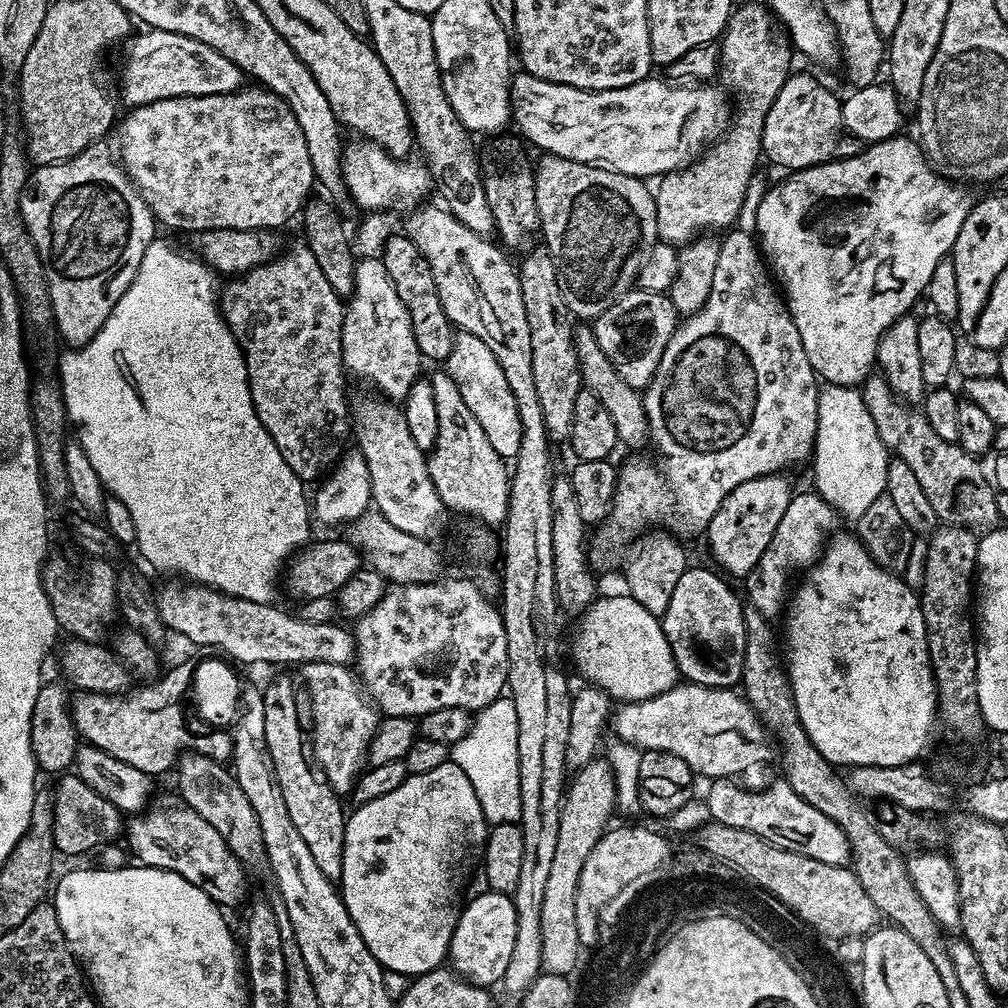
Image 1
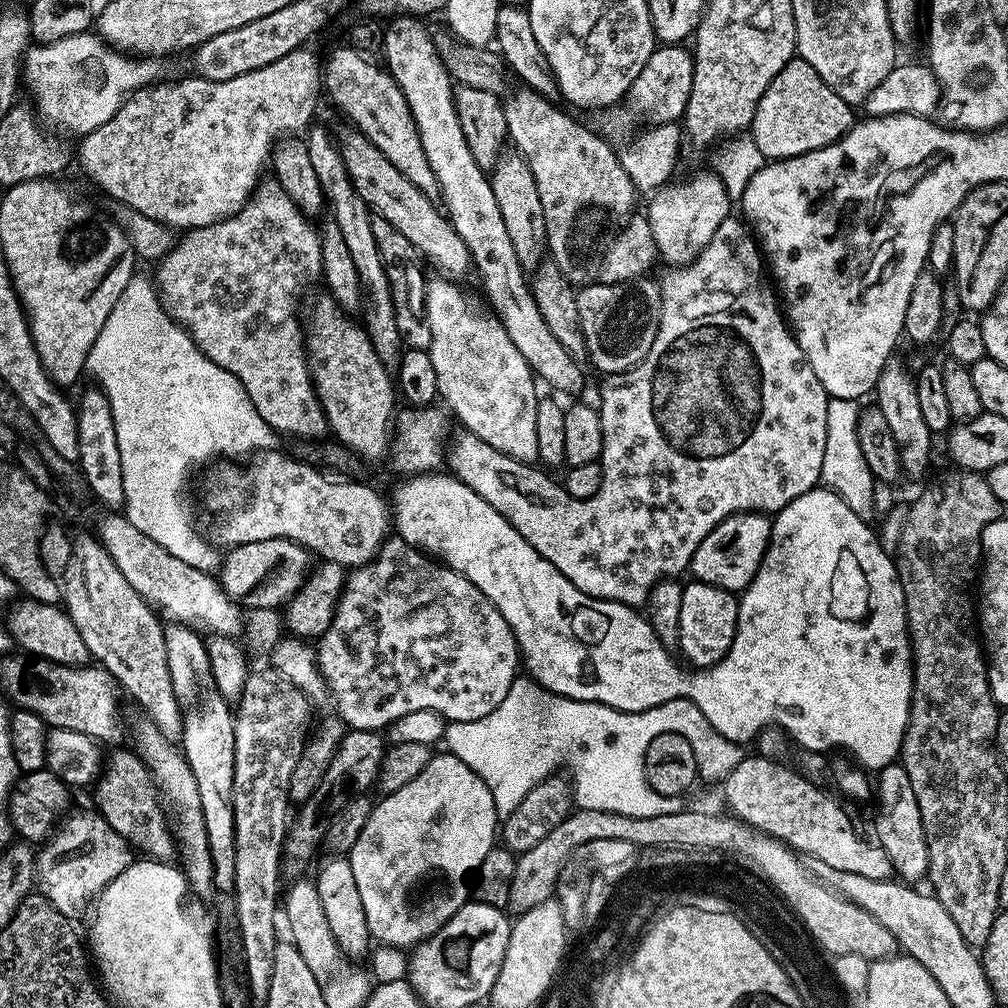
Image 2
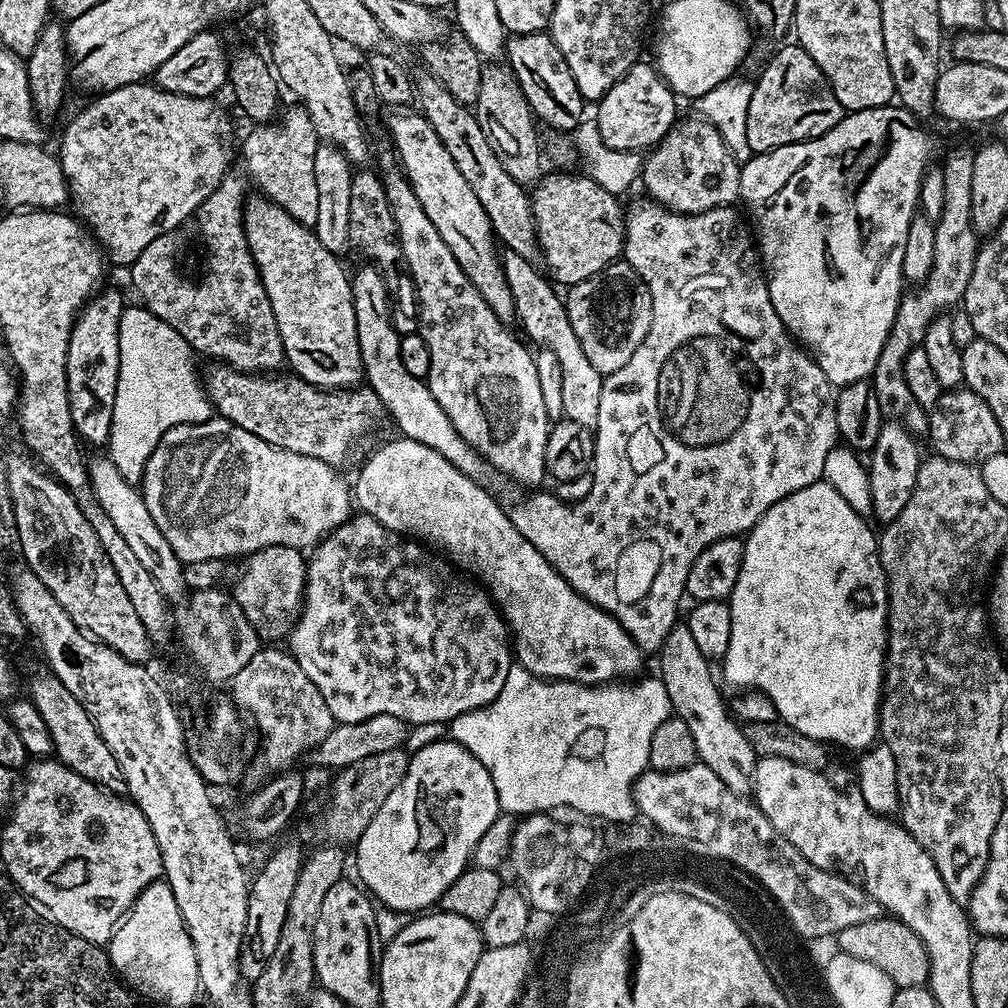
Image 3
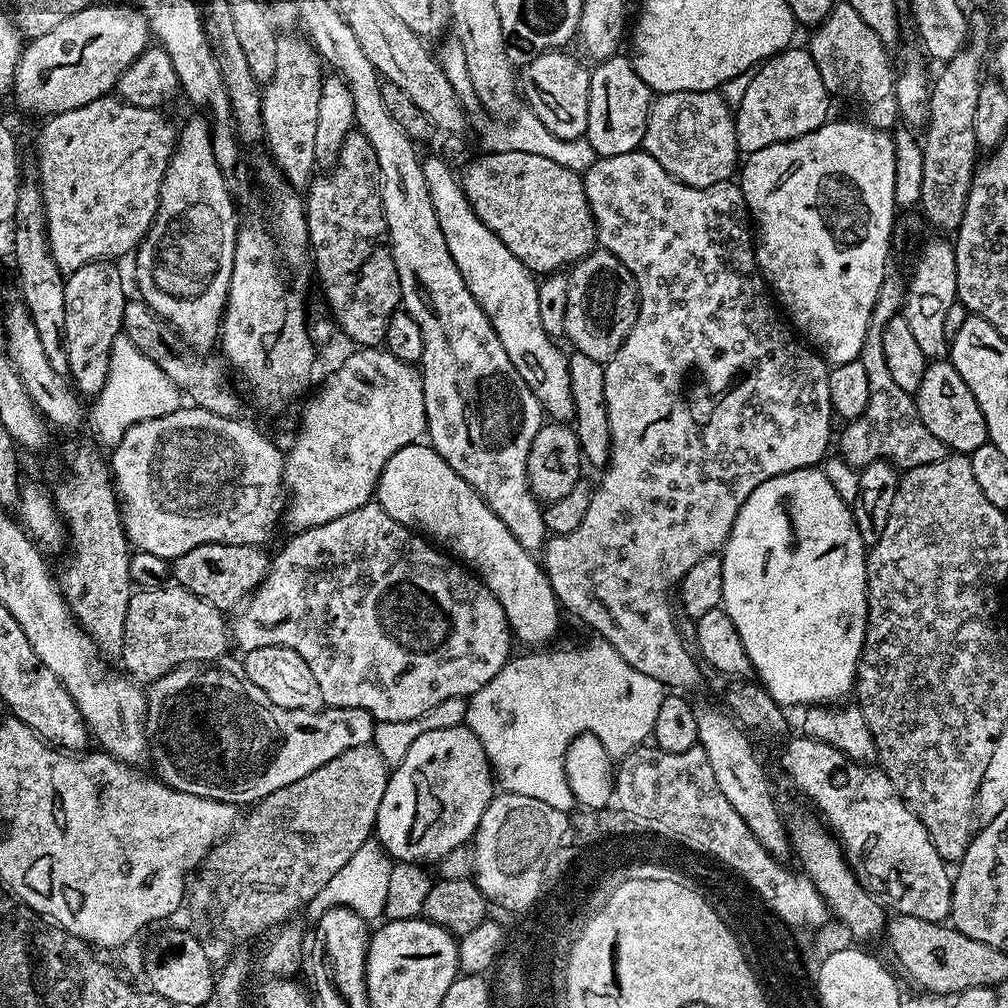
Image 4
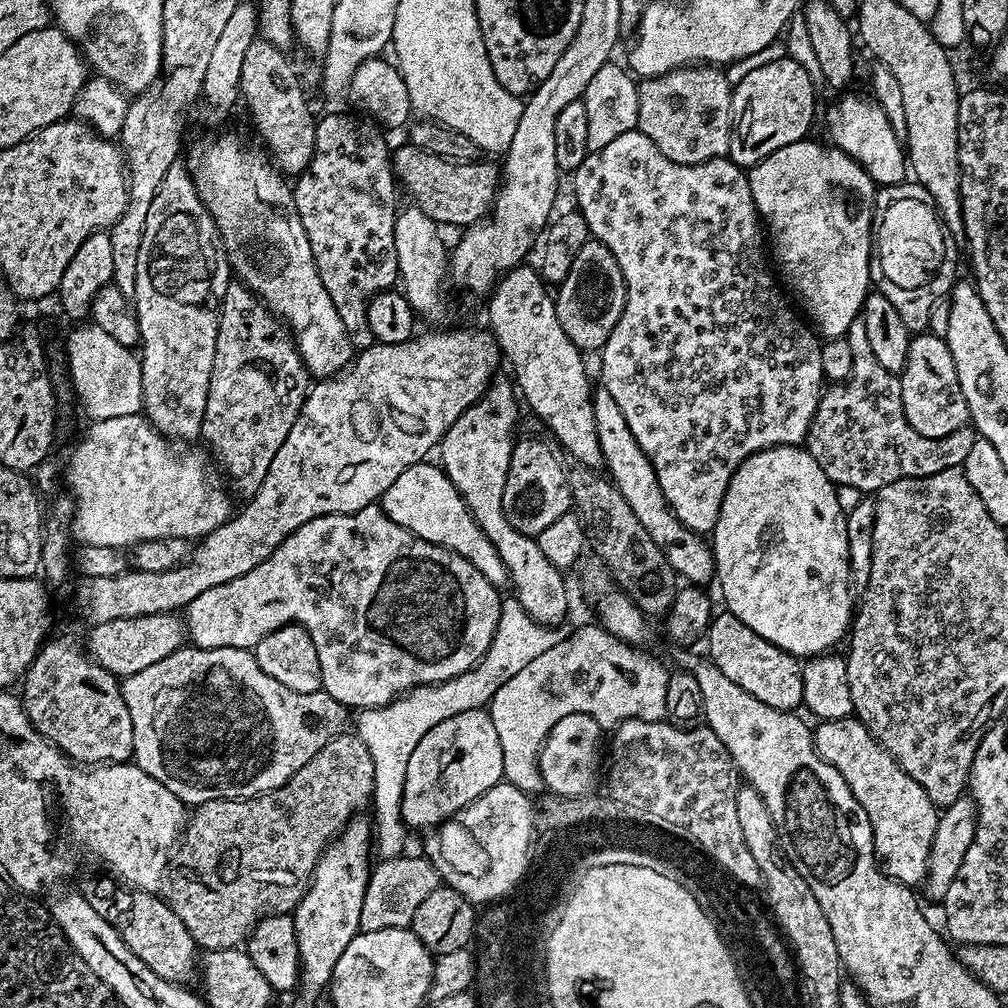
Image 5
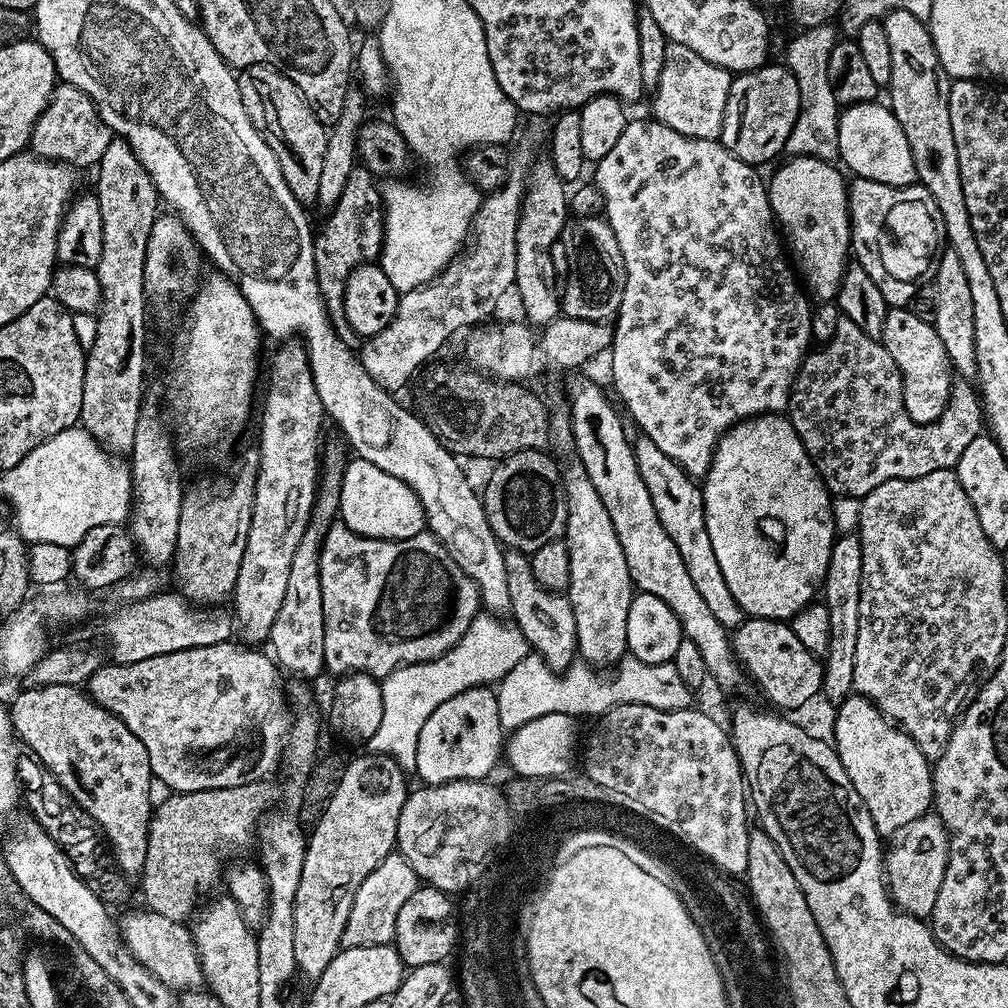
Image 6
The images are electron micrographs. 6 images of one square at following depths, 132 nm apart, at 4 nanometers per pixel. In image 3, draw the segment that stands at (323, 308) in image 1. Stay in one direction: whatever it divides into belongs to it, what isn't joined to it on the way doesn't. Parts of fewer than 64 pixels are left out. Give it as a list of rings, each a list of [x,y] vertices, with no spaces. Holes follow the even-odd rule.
[[[303,106],[295,107],[284,108],[275,122],[252,128],[253,132],[244,140],[244,168],[263,195],[285,208],[298,222],[315,226],[318,222],[318,181],[314,178],[314,154],[318,137],[308,111]],[[235,174],[229,175],[225,183],[202,202],[202,206],[196,211],[194,223],[208,247],[208,269],[204,272],[204,280],[184,280],[184,272],[180,269],[179,235],[167,232],[130,265],[132,272],[132,288],[140,295],[139,303],[154,314],[166,326],[170,326],[178,335],[191,346],[193,353],[209,356],[212,362],[228,365],[229,368],[237,368],[239,372],[254,372],[268,374],[279,364],[285,363],[282,338],[278,334],[278,322],[274,322],[274,310],[270,306],[270,298],[260,281],[260,271],[256,263],[252,261],[252,255],[248,249],[248,243],[244,237],[244,180]]]

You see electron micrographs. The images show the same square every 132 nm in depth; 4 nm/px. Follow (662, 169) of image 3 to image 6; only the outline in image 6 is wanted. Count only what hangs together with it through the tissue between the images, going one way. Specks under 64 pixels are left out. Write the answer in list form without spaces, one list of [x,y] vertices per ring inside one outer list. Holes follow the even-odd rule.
[[[670,42],[666,46],[666,58],[662,62],[658,86],[651,93],[651,115],[683,136],[719,140],[733,79],[733,73],[727,72],[722,66],[714,66],[714,62],[706,62],[706,58],[702,58],[702,54],[694,54],[690,46]]]

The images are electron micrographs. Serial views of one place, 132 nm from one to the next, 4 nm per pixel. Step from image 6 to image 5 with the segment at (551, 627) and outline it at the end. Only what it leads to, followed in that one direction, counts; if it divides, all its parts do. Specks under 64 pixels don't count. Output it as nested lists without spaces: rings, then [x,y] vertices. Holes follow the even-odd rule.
[[[501,378],[493,379],[488,385],[483,396],[468,407],[458,419],[453,422],[448,431],[444,433],[444,439],[438,445],[439,463],[444,472],[450,478],[450,482],[458,490],[458,494],[466,502],[466,506],[471,510],[473,518],[478,522],[482,534],[490,538],[490,542],[498,550],[498,558],[508,571],[510,588],[514,597],[521,604],[522,610],[534,620],[542,625],[563,625],[568,619],[568,588],[564,585],[565,573],[542,554],[538,542],[526,534],[522,534],[514,528],[506,518],[504,507],[502,506],[502,492],[506,490],[506,474],[510,470],[510,458],[512,457],[512,445],[517,439],[516,423],[520,420],[521,401],[518,399],[518,392],[511,383],[508,384]]]

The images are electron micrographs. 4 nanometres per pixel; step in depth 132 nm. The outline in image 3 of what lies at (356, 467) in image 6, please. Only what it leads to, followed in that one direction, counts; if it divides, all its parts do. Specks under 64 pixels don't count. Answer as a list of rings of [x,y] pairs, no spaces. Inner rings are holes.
[[[403,438],[395,439],[396,440],[390,441],[389,444],[382,445],[368,461],[365,459],[363,463],[359,465],[361,468],[360,473],[356,476],[356,484],[354,480],[354,504],[361,513],[373,516],[378,522],[382,522],[382,526],[399,532],[402,536],[415,538],[417,541],[431,546],[437,553],[447,557],[457,569],[463,570],[465,573],[475,577],[490,593],[500,615],[504,617],[505,624],[508,625],[510,640],[514,645],[515,663],[519,665],[519,667],[525,668],[530,674],[543,676],[546,680],[573,680],[575,684],[591,685],[620,682],[625,678],[632,678],[637,675],[635,672],[640,668],[642,653],[639,646],[634,642],[634,638],[630,638],[630,634],[628,634],[623,626],[606,610],[594,606],[589,600],[578,595],[577,592],[552,569],[550,562],[546,562],[546,558],[542,558],[542,554],[538,554],[538,550],[534,550],[534,546],[530,546],[530,542],[526,542],[526,538],[522,538],[522,534],[518,534],[518,530],[512,525],[510,518],[505,514],[503,508],[500,507],[497,497],[493,495],[493,493],[487,492],[485,488],[478,486],[466,474],[459,472],[453,464],[446,462],[446,458],[442,458],[442,454],[438,454],[438,450],[430,450],[430,446],[422,446],[422,442],[414,442],[413,440]]]

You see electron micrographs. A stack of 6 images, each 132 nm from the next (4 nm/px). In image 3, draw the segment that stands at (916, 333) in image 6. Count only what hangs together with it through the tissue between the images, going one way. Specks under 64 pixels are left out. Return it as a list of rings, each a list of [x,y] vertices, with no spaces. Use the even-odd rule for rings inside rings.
[[[969,388],[949,389],[941,393],[936,409],[929,413],[929,438],[937,455],[964,463],[979,464],[1006,446],[1002,428],[990,406]]]

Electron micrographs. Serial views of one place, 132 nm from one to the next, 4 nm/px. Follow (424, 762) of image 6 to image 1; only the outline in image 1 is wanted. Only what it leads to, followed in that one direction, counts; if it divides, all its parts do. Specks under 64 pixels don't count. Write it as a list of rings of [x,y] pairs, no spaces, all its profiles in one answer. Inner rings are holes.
[[[446,763],[426,774],[408,774],[396,790],[388,794],[367,801],[355,809],[356,813],[349,815],[344,821],[344,853],[342,854],[342,874],[338,884],[342,889],[344,905],[358,930],[362,934],[362,942],[366,942],[366,950],[374,954],[381,968],[397,971],[411,978],[421,976],[427,972],[441,967],[448,960],[448,947],[456,929],[456,923],[465,903],[464,883],[472,872],[472,867],[477,867],[484,851],[484,844],[488,840],[489,823],[482,814],[482,802],[478,802],[478,794],[474,794],[474,786],[470,786],[470,778],[462,774],[462,770],[454,763]]]

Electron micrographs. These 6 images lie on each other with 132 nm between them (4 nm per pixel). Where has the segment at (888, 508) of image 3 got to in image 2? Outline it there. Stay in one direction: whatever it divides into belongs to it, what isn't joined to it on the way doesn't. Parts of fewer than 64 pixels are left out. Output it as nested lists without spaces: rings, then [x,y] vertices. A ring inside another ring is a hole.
[[[894,354],[886,362],[874,389],[875,396],[875,407],[882,410],[886,423],[894,433],[894,442],[898,442],[901,473],[905,477],[922,475],[928,466],[928,458],[932,454],[934,434],[922,419],[922,409],[918,403],[918,390],[913,373],[911,371],[908,373],[908,368],[899,360],[899,355]]]

